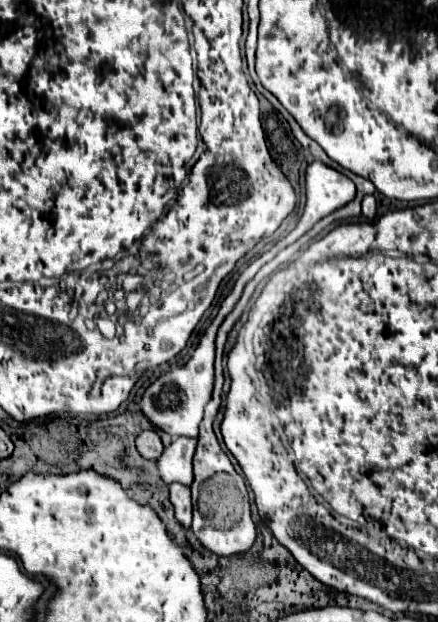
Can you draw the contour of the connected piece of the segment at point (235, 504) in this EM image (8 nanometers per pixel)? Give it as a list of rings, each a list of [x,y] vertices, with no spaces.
[[[214,386],[210,404],[206,406],[204,420],[200,424],[198,448],[194,454],[194,482],[192,482],[192,504],[194,504],[194,522],[192,530],[198,540],[218,556],[232,556],[246,552],[256,538],[256,524],[250,516],[250,500],[244,476],[236,472],[228,454],[222,450],[212,424],[222,404],[222,386]]]

